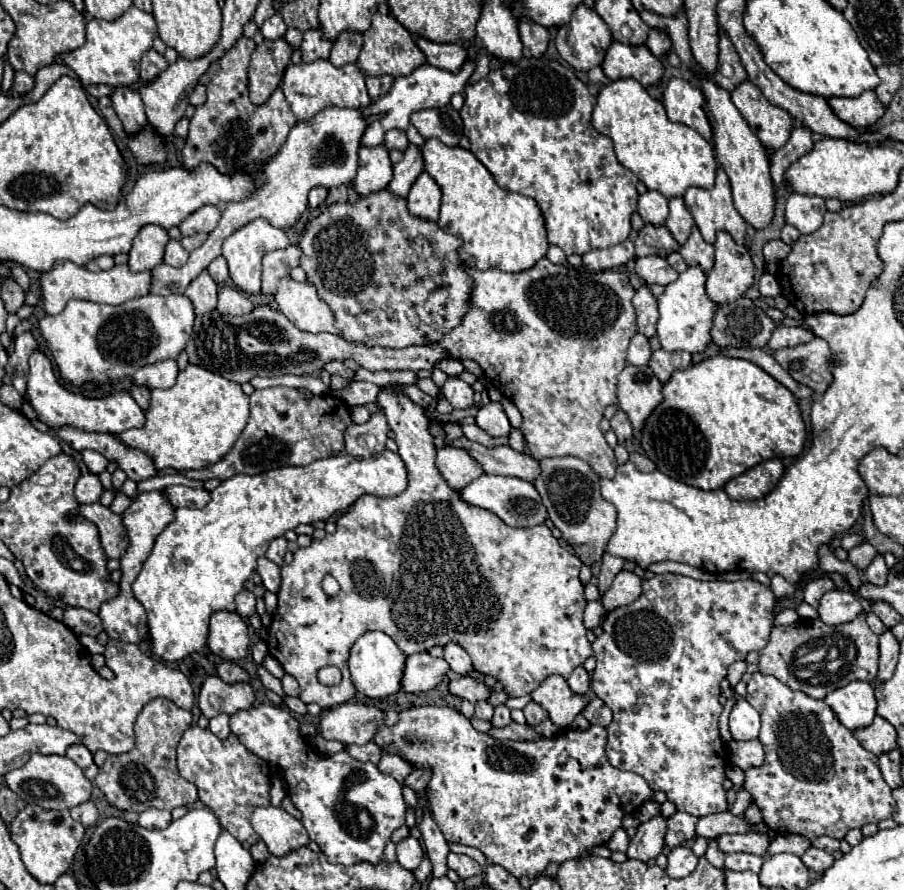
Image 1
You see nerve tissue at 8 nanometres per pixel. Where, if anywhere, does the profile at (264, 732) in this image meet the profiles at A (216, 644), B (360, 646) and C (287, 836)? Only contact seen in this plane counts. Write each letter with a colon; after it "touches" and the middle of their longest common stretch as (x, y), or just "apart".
A: apart
B: apart
C: touches (304, 827)

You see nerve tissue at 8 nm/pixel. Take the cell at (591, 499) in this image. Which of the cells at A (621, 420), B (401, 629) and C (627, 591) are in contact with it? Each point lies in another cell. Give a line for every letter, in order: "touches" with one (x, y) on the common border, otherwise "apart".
A: apart
B: touches (579, 558)
C: apart

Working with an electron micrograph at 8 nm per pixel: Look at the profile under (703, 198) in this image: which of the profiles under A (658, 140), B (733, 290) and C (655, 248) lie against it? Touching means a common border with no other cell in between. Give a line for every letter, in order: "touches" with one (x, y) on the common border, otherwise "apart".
A: touches (700, 187)
B: touches (730, 236)
C: apart

